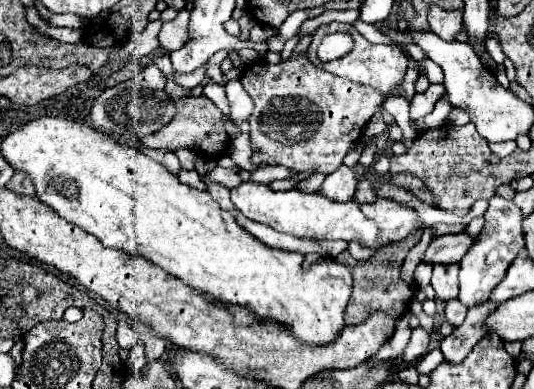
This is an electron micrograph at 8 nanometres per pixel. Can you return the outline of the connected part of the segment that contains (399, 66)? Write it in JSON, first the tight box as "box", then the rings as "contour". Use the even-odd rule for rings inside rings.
{"box":[307,22,409,98],"contour":[[[341,22],[323,24],[323,26],[319,26],[319,28],[313,32],[311,46],[307,48],[307,58],[309,58],[309,62],[313,62],[315,66],[321,66],[323,70],[327,70],[327,72],[331,72],[331,74],[335,74],[335,76],[349,78],[349,80],[353,80],[353,82],[361,82],[361,84],[365,84],[365,86],[373,86],[375,90],[381,90],[381,94],[385,94],[385,98],[389,98],[389,96],[393,94],[393,90],[401,86],[403,76],[405,76],[405,70],[407,70],[407,62],[409,62],[407,52],[405,52],[401,46],[371,44],[369,40],[365,40],[365,38],[357,32],[357,28],[355,28],[353,24],[341,24]],[[335,28],[341,28],[343,32],[349,32],[349,34],[353,36],[353,40],[355,40],[355,48],[353,48],[349,54],[345,54],[343,58],[339,58],[339,60],[321,64],[321,62],[317,60],[317,46],[319,46],[319,42],[323,40],[323,36],[329,34],[329,32],[335,32]]]}

